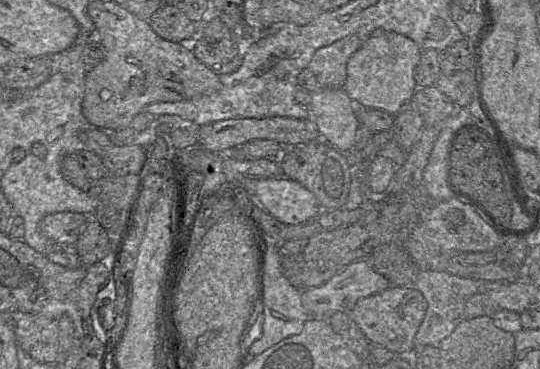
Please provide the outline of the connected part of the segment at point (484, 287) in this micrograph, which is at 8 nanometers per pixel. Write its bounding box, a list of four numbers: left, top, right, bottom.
[414,271,499,347]

